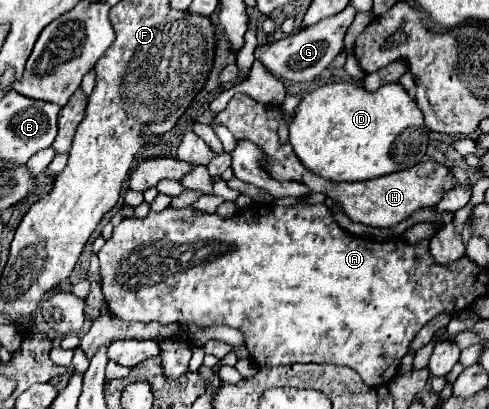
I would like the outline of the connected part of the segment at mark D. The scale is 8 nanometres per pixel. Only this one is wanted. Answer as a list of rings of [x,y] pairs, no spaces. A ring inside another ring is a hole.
[[[328,82],[302,98],[290,124],[290,144],[308,170],[332,182],[356,182],[372,180],[402,168],[406,170],[422,162],[428,148],[428,130],[424,128],[422,110],[398,82],[384,84],[374,92],[364,90],[358,82]]]

